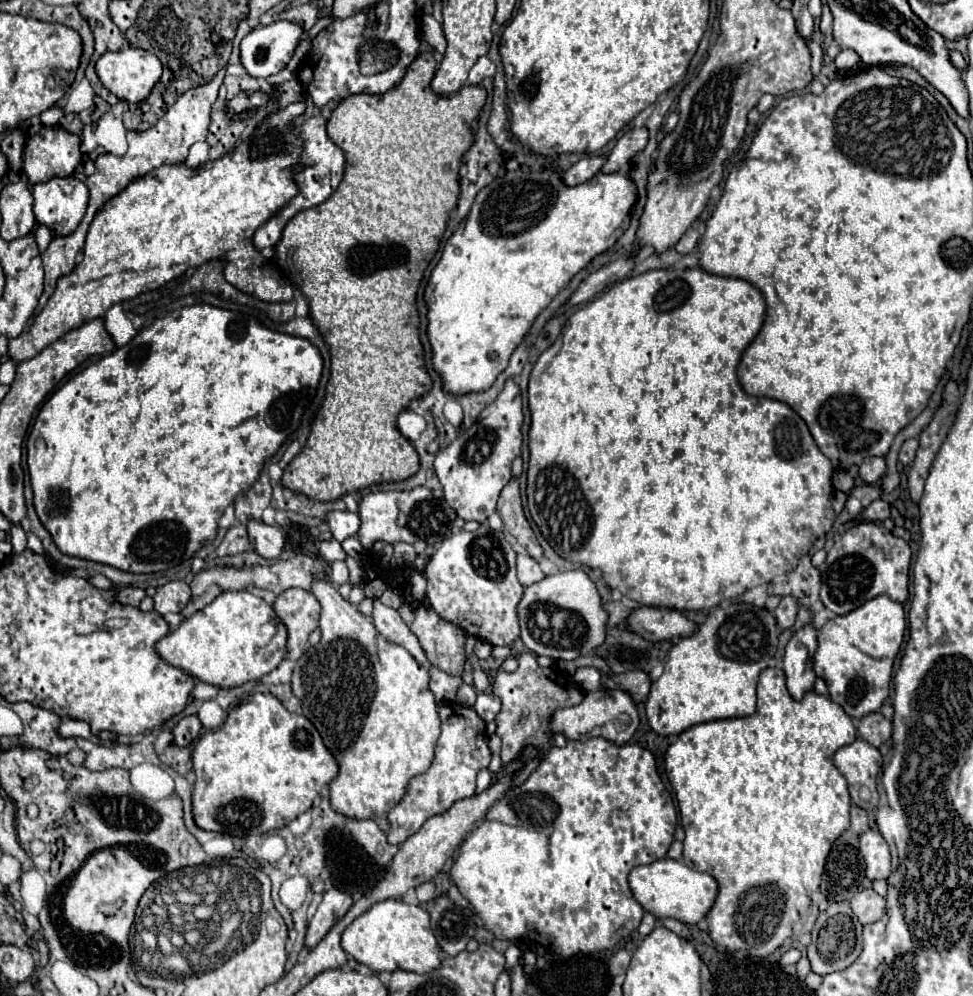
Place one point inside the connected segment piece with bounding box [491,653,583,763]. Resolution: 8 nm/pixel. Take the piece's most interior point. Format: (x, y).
(528, 697)

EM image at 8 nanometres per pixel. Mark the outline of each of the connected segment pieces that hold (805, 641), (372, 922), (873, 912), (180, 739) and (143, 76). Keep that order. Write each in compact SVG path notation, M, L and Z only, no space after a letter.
M805 625L799 629L785 647L783 671L787 679L787 689L795 701L801 701L815 685L815 673L811 671L811 657L805 645L815 645L815 627Z
M397 899L373 903L363 915L355 917L341 935L341 947L349 957L353 957L361 965L367 965L375 973L391 973L397 969L427 973L441 963L441 951L429 927L427 911L419 905L407 905Z
M861 889L851 897L851 909L863 925L875 923L885 915L885 899L873 889Z
M187 715L183 717L175 727L173 727L173 735L175 735L175 745L179 747L187 747L201 731L201 721L197 715Z
M125 45L119 51L107 51L95 63L95 73L99 75L101 83L113 95L117 95L119 99L127 99L129 103L139 103L139 101L147 99L149 91L159 81L161 71L163 71L163 65L159 63L159 59L153 53L149 53L145 49L131 47L131 45Z

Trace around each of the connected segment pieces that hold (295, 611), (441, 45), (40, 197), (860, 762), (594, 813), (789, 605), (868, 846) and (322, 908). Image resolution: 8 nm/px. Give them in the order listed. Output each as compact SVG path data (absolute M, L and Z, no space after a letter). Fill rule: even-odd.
M287 589L283 591L275 603L273 609L281 623L287 627L287 659L299 659L307 645L309 633L317 629L319 623L319 611L321 605L315 599L313 593L303 589Z
M423 15L421 19L421 37L439 53L445 53L445 37L443 37L443 29L441 25L433 19L433 15Z
M53 177L33 185L35 217L39 225L47 225L55 235L69 235L87 211L89 191L77 177Z
M857 737L851 745L839 747L833 755L835 767L849 783L852 803L869 811L879 801L877 777L881 773L881 753L867 741Z
M595 737L589 741L569 741L567 747L551 747L549 753L539 761L537 769L523 781L519 787L511 787L499 801L491 805L487 811L487 817L471 831L469 837L463 839L461 847L457 849L451 865L451 881L457 885L461 895L473 905L473 909L481 915L485 927L497 937L497 939L507 939L507 941L517 941L527 937L529 941L535 941L553 953L561 957L571 957L575 953L593 953L601 949L613 949L621 939L629 937L641 923L643 909L641 905L633 899L627 875L631 867L637 865L647 865L653 863L655 859L663 859L667 855L669 845L673 843L673 831L677 825L677 811L673 807L673 799L667 793L665 785L661 783L657 769L655 769L655 759L653 755L639 747L639 745L615 745L607 739Z
M787 595L787 597L781 599L777 609L773 611L773 615L775 615L781 629L791 629L793 627L795 617L797 617L797 609L799 609L799 601L795 597Z
M869 829L861 835L861 847L859 847L863 859L865 859L865 875L875 881L875 879L887 879L891 873L891 853L889 845L881 837L877 829Z
M329 889L323 893L323 901L319 903L313 919L307 925L307 935L305 935L305 947L313 949L325 935L327 931L345 917L345 913L351 909L353 899L349 893L339 891L339 889Z

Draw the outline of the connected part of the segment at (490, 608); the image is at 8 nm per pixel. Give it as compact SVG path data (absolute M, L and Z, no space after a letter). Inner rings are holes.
M481 525L471 533L453 533L429 559L423 577L427 579L427 601L431 609L449 623L491 645L511 645L519 637L519 619L515 619L515 607L523 597L523 585L519 583L515 571L515 551L503 533L491 531L487 525Z

